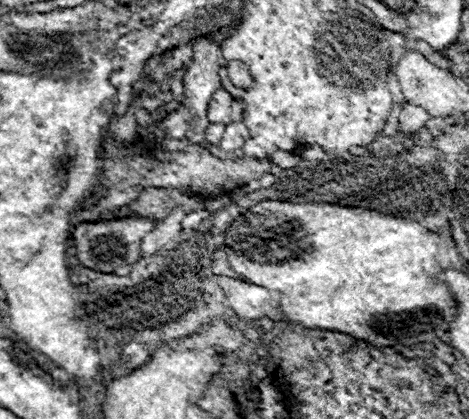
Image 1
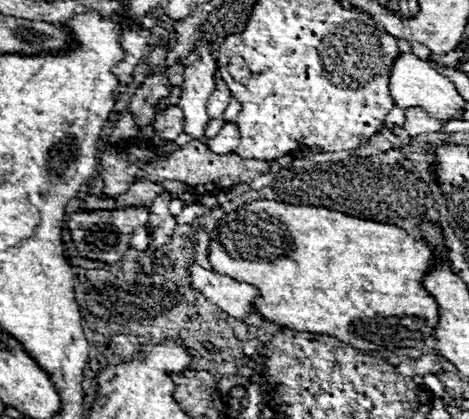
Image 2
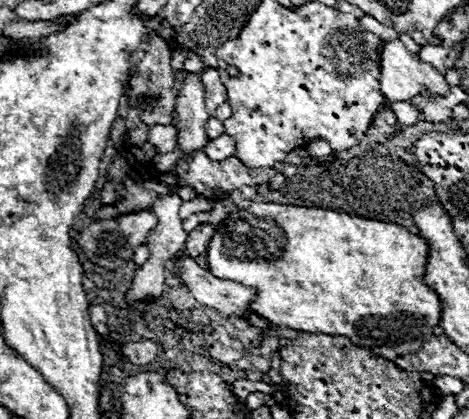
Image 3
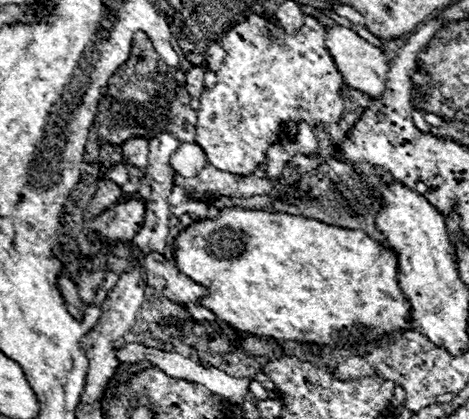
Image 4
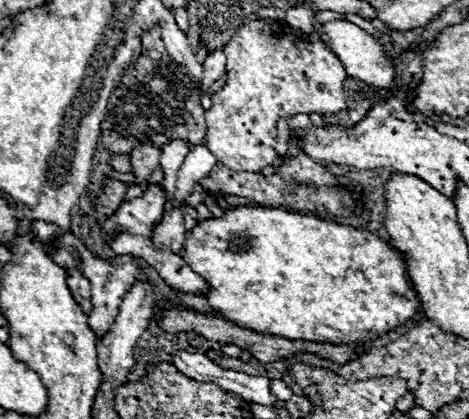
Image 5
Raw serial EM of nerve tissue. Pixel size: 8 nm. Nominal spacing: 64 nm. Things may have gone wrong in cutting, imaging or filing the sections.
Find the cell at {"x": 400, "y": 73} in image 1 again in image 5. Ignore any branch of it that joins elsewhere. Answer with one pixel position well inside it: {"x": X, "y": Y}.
{"x": 363, "y": 56}

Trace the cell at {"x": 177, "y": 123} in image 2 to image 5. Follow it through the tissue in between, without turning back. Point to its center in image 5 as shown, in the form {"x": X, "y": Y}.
{"x": 145, "y": 160}

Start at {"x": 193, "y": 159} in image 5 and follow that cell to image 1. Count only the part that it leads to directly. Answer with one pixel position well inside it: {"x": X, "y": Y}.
{"x": 236, "y": 134}

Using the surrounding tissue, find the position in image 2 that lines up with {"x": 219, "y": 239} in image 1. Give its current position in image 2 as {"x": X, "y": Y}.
{"x": 212, "y": 235}

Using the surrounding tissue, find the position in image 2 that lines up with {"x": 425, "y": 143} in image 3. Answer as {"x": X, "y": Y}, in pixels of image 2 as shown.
{"x": 423, "y": 150}

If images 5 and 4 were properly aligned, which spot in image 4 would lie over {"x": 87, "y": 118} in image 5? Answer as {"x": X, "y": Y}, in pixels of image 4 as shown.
{"x": 73, "y": 118}

